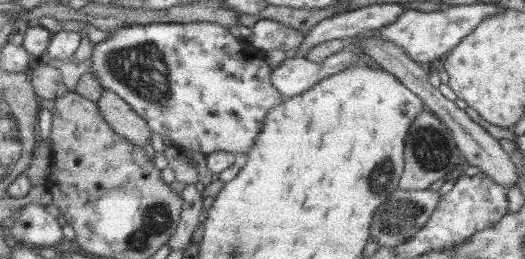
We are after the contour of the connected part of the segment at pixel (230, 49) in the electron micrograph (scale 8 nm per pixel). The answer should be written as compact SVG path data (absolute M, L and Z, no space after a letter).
M191 22L191 23L152 23L140 24L122 27L115 30L105 41L97 43L91 55L92 65L89 70L94 71L100 79L104 88L110 89L120 95L133 109L147 121L152 132L159 135L167 135L168 139L174 144L181 147L182 150L191 149L200 151L208 156L223 150L224 152L235 153L238 157L249 155L250 151L258 140L258 135L264 130L267 114L278 105L281 105L289 98L284 95L273 85L272 75L273 68L265 63L265 55L253 55L251 51L245 49L245 45L233 37L229 30L220 23L211 22Z

